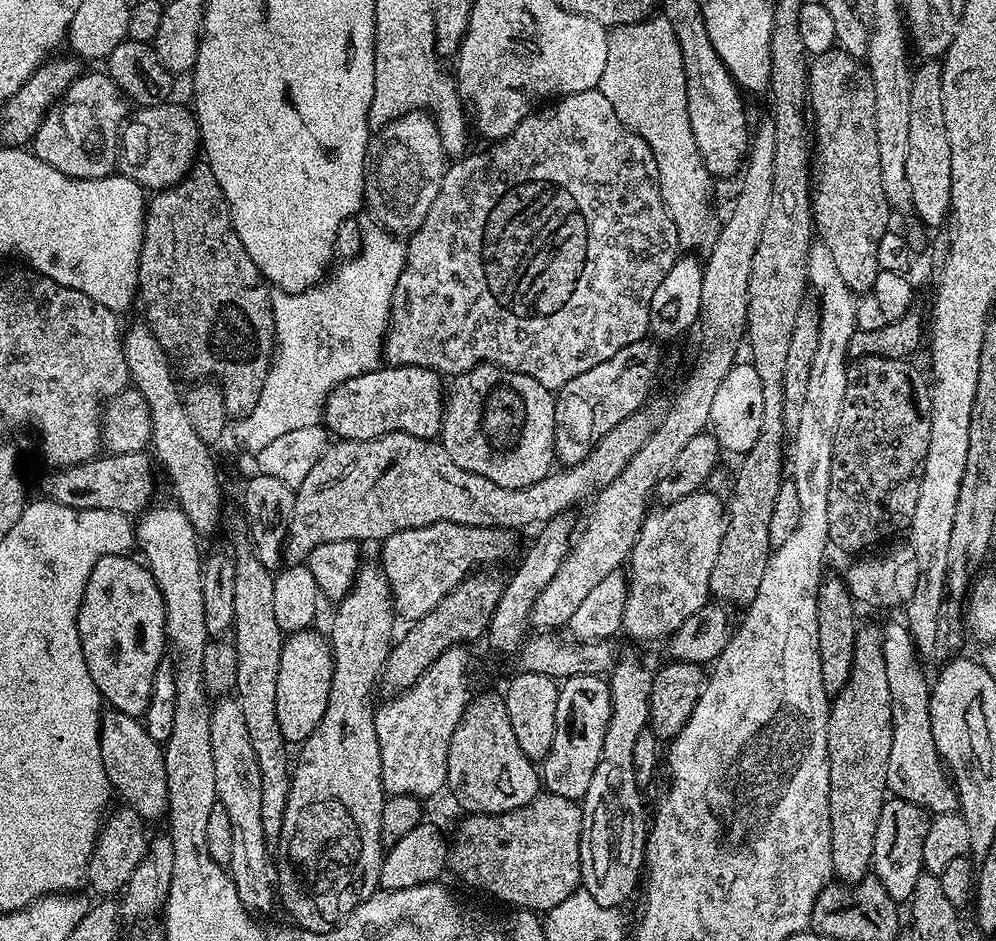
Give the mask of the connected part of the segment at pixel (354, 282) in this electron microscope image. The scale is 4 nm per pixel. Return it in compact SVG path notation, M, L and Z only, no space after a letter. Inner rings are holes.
M376 228L359 237L357 256L353 260L346 261L320 283L305 292L271 293L276 343L269 372L354 372L358 375L381 367L394 286L404 269L408 250L403 239Z

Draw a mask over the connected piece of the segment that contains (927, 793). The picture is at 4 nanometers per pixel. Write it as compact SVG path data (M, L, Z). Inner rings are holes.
M903 623L884 624L882 654L886 658L886 682L890 682L892 699L892 745L890 762L886 762L886 788L897 800L914 802L929 813L957 811L957 791L946 765L935 748L931 733L930 680L920 669L921 657L912 635Z

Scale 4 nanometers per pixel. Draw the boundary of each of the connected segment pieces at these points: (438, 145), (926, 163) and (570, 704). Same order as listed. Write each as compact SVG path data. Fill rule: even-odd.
M424 110L407 112L405 116L400 116L385 128L379 129L368 141L368 163L364 178L367 207L372 207L373 214L381 220L379 223L389 233L411 234L415 232L418 226L422 226L422 218L430 214L430 206L434 206L434 198L438 198L445 167L446 153L436 121Z
M924 64L911 73L912 85L910 86L910 138L909 154L906 157L906 175L910 182L912 199L911 211L925 224L925 229L936 230L940 224L949 219L952 207L950 194L950 141L946 138L946 118L942 118L942 74L940 64Z
M603 675L570 676L560 684L554 742L550 742L550 754L546 754L542 762L542 784L551 795L583 801L586 790L590 790L590 778L594 778L594 770L598 770L598 758L602 758L602 742L606 742L606 728L610 726L611 713L612 695Z

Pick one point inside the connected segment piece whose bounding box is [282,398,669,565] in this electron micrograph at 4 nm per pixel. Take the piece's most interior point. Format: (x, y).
(359, 490)

